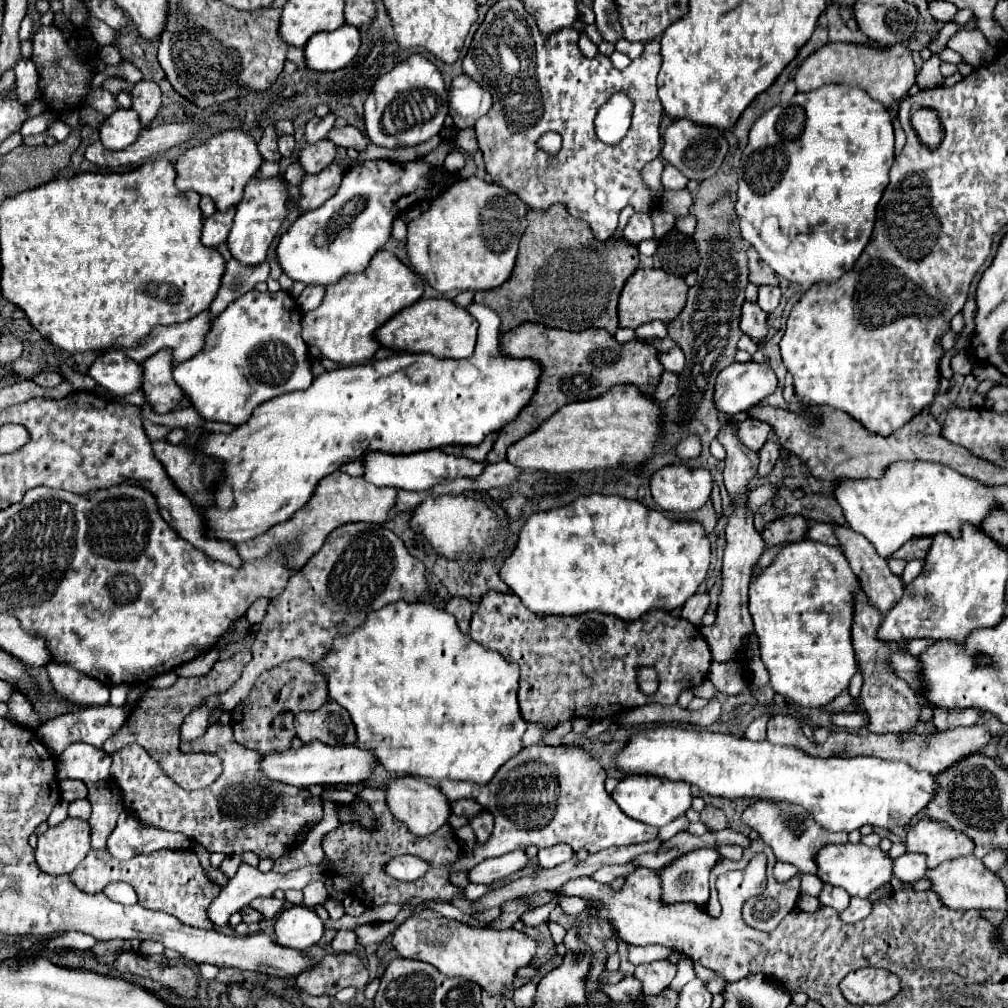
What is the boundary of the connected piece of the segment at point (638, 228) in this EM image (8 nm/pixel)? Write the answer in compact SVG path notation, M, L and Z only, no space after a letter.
M632 215L628 225L624 227L624 239L628 243L640 243L644 239L652 239L654 233L652 233L652 221L650 221L650 215Z

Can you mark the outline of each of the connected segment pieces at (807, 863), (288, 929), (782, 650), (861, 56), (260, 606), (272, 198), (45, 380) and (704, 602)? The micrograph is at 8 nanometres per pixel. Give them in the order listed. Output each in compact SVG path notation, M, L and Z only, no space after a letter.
M756 801L742 813L742 821L760 833L762 841L772 847L778 861L790 863L798 867L800 873L816 877L816 853L828 843L848 843L848 833L828 833L820 829L820 825L816 825L810 817L804 817L804 811L794 805L768 805L768 801Z
M292 905L278 915L274 931L280 945L308 953L322 939L324 923L310 907Z
M798 541L798 543L790 543L786 545L776 561L750 583L750 615L754 621L754 633L758 637L758 645L760 645L760 659L764 661L768 673L770 673L770 685L776 693L780 693L782 697L788 697L792 703L800 705L800 707L822 707L828 705L830 701L834 701L840 693L848 691L852 677L856 675L858 663L854 657L854 647L852 647L852 623L854 623L854 605L856 605L856 595L860 593L860 579L854 575L854 571L850 569L846 557L842 555L842 551L838 547L826 545L826 543L814 543L814 541Z
M830 43L814 51L794 75L796 91L812 91L830 83L850 83L862 87L874 101L884 107L894 107L908 95L908 89L916 81L910 49L906 45L894 45L892 49L874 49L854 43Z
M256 599L256 601L250 605L246 617L252 621L252 624L260 623L262 617L266 615L266 607L268 607L268 599Z
M256 175L250 177L250 181L244 187L242 201L240 205L236 205L234 225L226 239L234 259L238 259L244 265L256 265L266 259L266 253L280 231L280 225L288 215L288 199L290 199L290 193L286 189L286 179L282 175L276 175L270 179L260 179Z
M38 373L34 377L34 383L38 383L40 387L56 387L62 383L62 375L60 373Z
M694 593L682 607L682 617L692 621L696 627L700 627L702 615L708 611L710 607L710 595L708 593Z

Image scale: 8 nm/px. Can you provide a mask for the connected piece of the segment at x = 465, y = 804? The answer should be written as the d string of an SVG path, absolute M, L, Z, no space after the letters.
M458 799L458 801L450 801L450 811L454 815L466 815L472 817L480 811L480 805L476 805L476 801L468 801L468 799Z

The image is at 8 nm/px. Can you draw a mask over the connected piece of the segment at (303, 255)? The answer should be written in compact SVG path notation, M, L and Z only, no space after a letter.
M376 159L376 161L364 161L358 165L352 165L348 173L344 175L344 181L334 197L330 197L324 205L320 205L314 211L302 213L294 225L282 235L276 255L280 261L282 271L292 279L292 281L302 281L304 285L334 285L338 283L344 275L350 273L362 273L372 259L372 255L388 241L390 237L390 227L392 221L398 217L400 207L398 201L402 197L410 197L410 201L424 201L430 195L436 195L444 189L444 183L434 185L430 183L430 173L432 167L420 161L408 161L408 163L392 163L386 159Z

